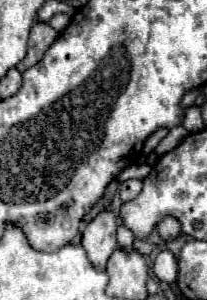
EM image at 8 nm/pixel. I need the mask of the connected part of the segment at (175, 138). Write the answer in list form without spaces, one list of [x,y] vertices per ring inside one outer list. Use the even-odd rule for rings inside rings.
[[[175,126],[175,128],[171,128],[169,130],[169,134],[159,142],[159,146],[155,148],[155,154],[159,154],[159,156],[163,156],[163,154],[167,154],[169,150],[173,150],[175,146],[179,146],[181,144],[181,140],[187,136],[187,130],[183,128],[183,126]]]

